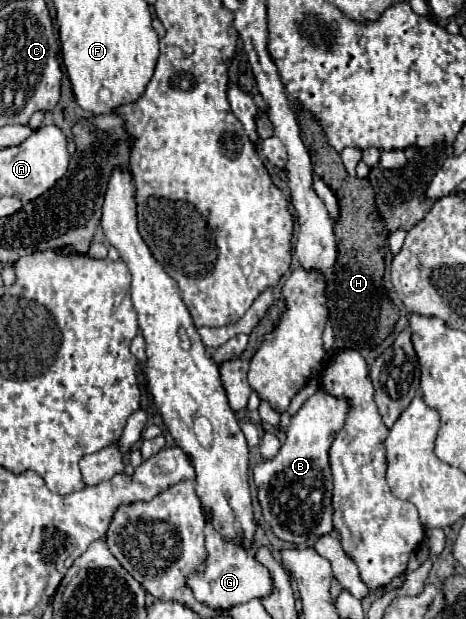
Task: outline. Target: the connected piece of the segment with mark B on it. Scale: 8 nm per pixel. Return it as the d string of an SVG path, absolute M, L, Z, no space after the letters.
M318 391L304 401L298 413L292 417L286 441L278 455L264 459L254 465L252 477L258 489L258 501L262 507L262 517L272 527L274 535L296 547L304 543L314 543L316 537L334 531L332 525L332 473L328 449L342 429L346 419L348 403L336 399L326 391Z

